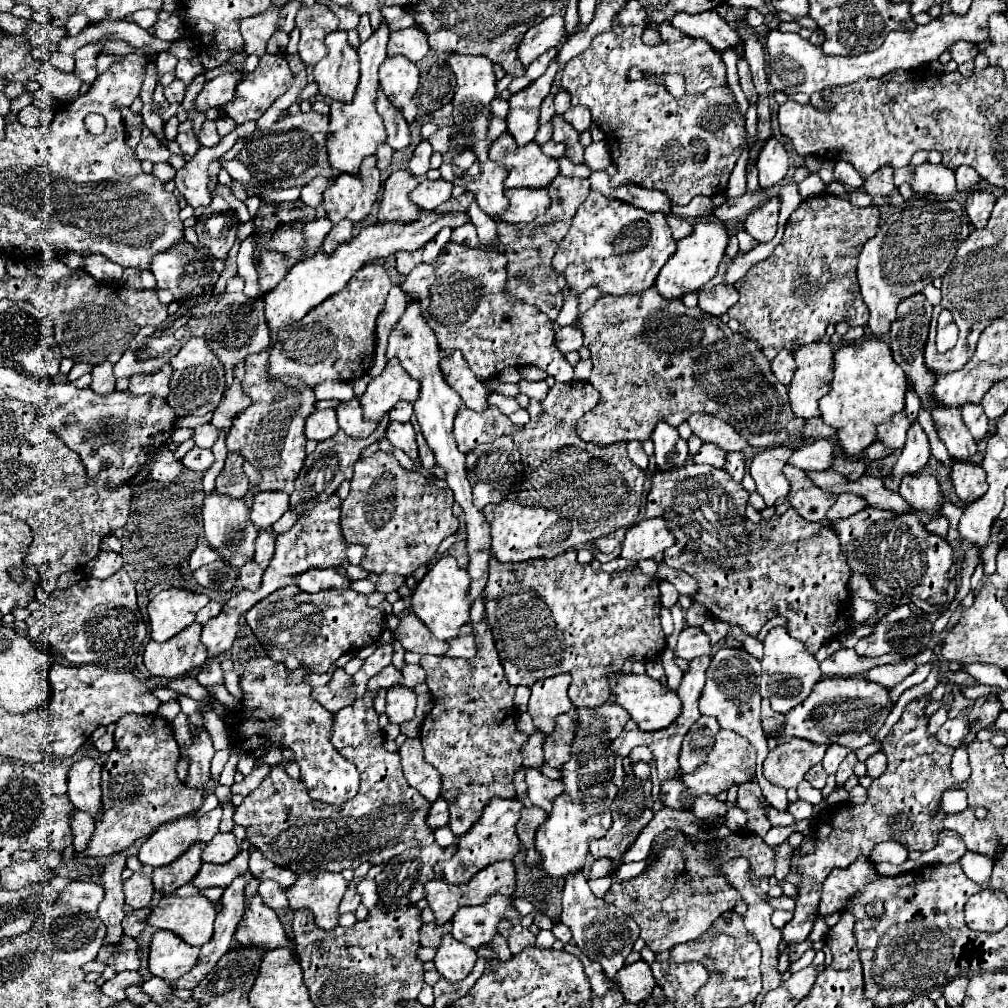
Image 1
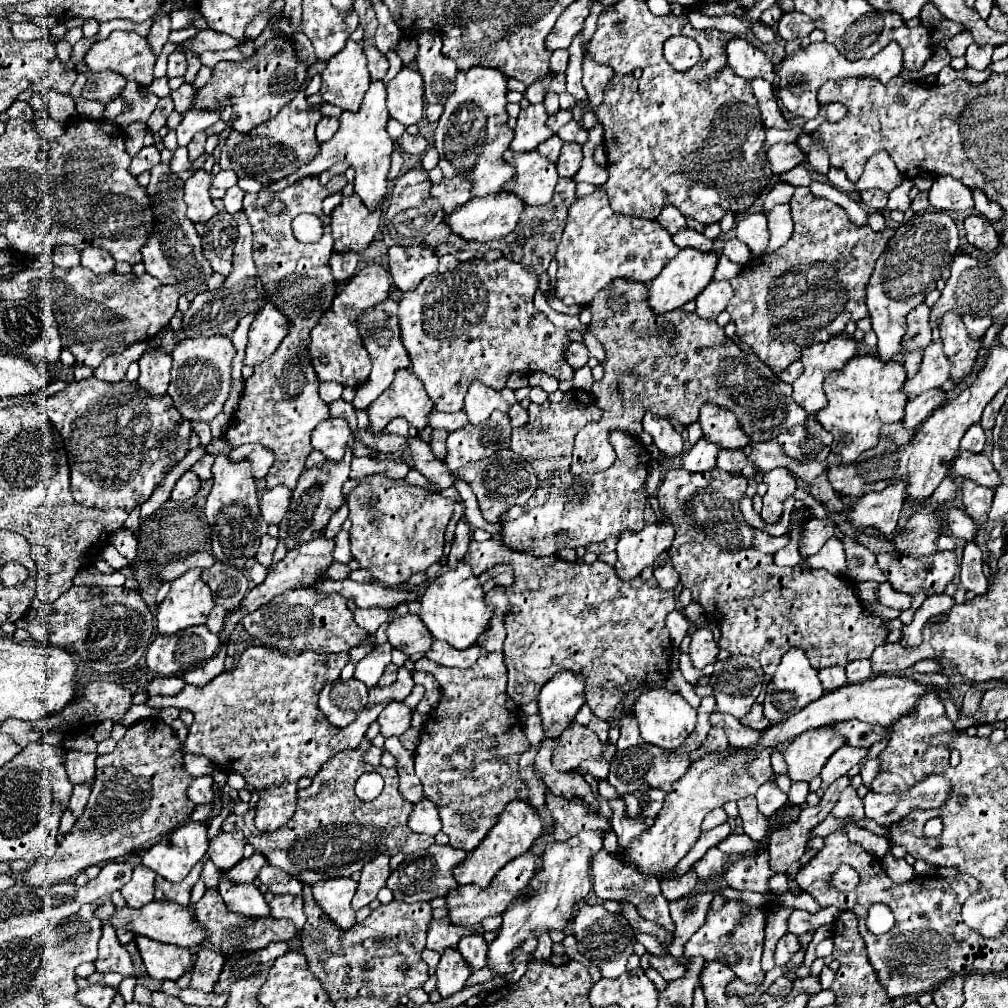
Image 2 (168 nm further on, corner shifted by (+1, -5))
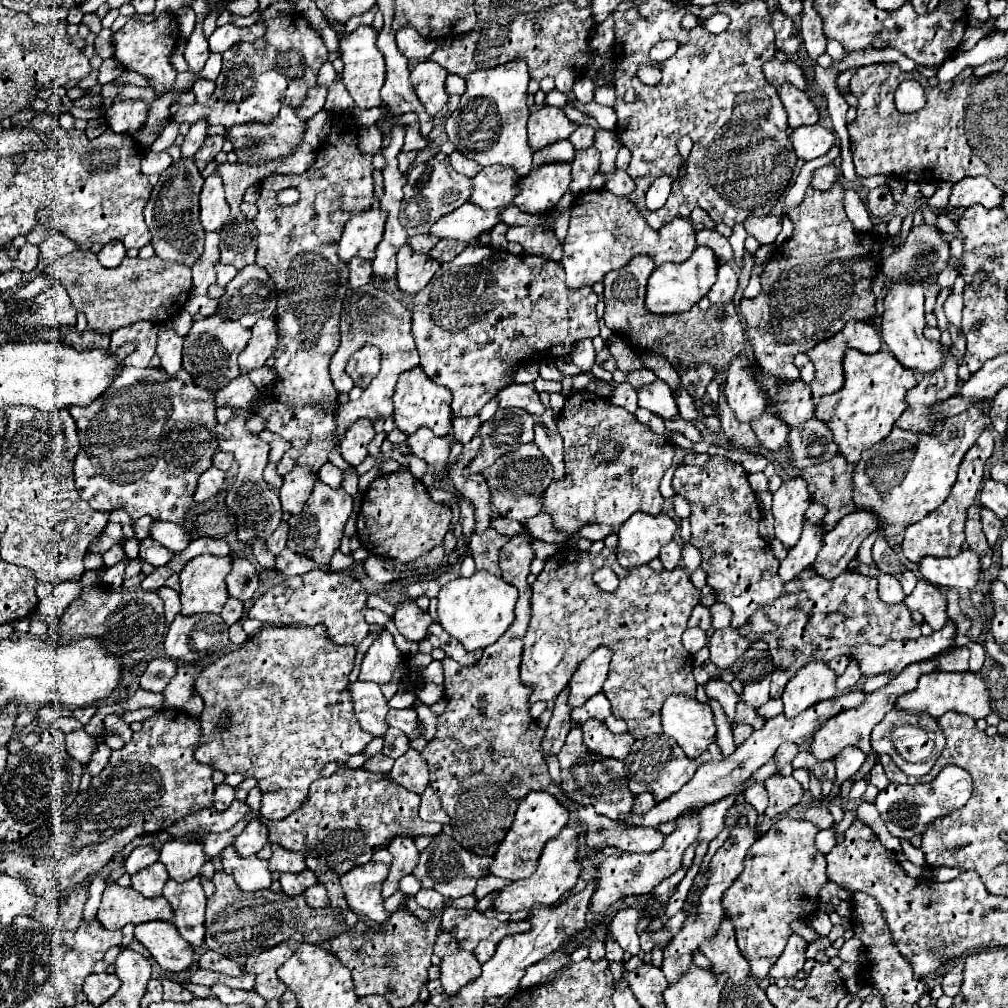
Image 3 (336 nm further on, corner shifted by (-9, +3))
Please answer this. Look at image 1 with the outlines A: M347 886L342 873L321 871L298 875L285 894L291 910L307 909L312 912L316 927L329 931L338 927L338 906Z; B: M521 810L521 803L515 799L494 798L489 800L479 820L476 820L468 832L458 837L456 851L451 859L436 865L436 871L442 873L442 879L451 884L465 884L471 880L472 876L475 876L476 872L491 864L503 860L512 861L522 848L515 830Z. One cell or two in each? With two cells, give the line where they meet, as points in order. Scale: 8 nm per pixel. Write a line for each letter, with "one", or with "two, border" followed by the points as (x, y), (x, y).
A: one
B: one

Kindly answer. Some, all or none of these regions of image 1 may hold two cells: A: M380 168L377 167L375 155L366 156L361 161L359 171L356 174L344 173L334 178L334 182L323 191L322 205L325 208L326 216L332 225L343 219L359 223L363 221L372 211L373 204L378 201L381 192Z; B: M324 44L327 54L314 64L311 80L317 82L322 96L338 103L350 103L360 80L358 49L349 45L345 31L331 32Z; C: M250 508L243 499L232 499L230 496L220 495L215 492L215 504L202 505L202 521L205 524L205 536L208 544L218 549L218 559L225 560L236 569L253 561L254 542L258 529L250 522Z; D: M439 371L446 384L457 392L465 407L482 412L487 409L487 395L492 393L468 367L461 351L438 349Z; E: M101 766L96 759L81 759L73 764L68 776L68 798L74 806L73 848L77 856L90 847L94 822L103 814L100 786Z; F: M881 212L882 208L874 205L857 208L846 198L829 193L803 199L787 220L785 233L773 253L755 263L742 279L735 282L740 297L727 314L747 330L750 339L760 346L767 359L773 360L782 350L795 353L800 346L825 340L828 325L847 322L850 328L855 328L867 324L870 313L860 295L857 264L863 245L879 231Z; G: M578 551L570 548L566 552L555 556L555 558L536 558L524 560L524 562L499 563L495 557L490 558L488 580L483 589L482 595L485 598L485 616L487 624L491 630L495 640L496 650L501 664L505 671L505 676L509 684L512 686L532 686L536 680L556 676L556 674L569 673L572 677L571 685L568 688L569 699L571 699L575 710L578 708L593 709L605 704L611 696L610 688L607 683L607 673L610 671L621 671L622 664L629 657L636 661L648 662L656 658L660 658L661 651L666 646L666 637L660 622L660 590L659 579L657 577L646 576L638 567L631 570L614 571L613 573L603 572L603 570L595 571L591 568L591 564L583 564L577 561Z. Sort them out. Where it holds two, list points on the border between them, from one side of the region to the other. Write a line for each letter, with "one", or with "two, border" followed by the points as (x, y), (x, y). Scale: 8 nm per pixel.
A: one
B: one
C: one
D: one
E: two, border (74, 809), (86, 812), (93, 823)
F: one
G: one

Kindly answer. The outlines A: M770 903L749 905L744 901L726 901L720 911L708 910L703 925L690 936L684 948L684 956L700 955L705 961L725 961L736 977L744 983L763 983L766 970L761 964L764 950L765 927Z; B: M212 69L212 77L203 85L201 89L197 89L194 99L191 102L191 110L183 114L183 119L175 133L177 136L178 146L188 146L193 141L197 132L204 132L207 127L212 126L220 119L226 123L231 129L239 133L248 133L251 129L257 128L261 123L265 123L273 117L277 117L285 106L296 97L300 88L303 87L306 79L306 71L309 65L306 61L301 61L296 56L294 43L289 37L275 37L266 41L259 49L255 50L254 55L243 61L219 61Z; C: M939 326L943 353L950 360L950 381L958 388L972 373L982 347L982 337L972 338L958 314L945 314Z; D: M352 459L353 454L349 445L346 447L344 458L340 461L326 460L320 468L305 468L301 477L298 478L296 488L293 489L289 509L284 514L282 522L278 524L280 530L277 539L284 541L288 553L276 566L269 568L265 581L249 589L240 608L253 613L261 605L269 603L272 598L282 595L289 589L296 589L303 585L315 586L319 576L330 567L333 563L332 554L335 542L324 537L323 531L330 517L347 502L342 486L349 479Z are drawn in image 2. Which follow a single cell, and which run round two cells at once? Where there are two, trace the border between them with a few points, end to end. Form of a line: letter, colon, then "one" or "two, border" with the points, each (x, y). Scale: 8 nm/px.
A: one
B: two, border (191, 109), (215, 111), (220, 118)
C: one
D: two, border (322, 534), (317, 533), (309, 540), (287, 551)

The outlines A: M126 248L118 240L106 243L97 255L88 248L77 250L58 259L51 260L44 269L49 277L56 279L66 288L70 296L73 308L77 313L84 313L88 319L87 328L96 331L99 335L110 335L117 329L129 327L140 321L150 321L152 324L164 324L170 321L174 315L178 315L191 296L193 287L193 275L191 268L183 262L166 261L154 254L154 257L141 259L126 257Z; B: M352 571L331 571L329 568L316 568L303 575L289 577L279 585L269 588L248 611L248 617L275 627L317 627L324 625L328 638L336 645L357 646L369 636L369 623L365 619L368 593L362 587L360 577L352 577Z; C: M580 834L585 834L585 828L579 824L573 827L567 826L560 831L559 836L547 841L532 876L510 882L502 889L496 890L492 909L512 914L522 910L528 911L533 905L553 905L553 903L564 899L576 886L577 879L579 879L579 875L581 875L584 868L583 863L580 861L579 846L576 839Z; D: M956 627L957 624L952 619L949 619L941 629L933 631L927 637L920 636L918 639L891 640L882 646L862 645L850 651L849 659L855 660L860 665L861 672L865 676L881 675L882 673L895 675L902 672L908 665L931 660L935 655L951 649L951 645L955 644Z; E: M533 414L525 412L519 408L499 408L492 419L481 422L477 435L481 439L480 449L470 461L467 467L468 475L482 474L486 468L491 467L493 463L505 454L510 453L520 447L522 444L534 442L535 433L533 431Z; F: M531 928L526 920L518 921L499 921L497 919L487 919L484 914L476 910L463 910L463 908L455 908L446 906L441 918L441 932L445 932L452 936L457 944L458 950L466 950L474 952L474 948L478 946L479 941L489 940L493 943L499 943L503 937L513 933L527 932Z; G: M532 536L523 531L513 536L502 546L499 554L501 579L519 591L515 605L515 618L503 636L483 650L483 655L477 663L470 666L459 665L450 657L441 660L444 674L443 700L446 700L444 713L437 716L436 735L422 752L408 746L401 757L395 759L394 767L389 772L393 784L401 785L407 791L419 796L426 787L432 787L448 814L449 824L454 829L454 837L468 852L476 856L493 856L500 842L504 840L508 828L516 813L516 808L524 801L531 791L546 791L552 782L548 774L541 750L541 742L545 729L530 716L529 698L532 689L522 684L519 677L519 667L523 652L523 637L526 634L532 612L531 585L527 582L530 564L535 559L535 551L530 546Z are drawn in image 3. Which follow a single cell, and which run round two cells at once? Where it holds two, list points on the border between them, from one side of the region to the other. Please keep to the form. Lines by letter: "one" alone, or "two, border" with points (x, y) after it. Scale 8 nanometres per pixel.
A: two, border (97, 255), (97, 260), (107, 267), (117, 265), (125, 256)
B: one
C: one
D: one
E: one
F: one
G: two, border (421, 752), (420, 756), (428, 769), (429, 785)

